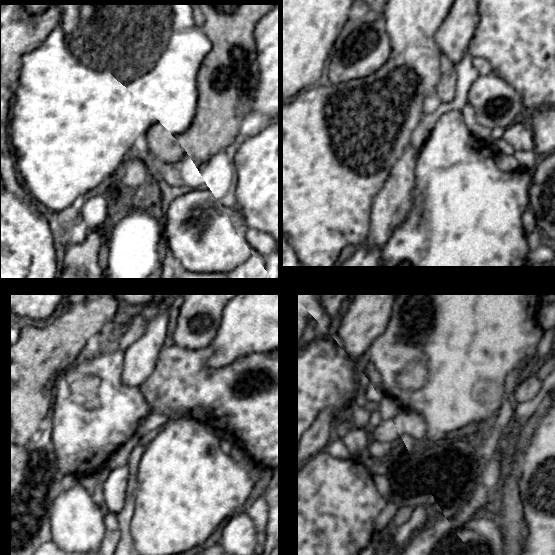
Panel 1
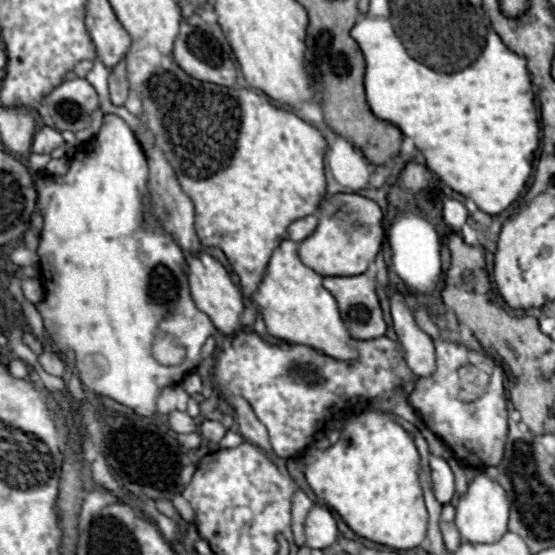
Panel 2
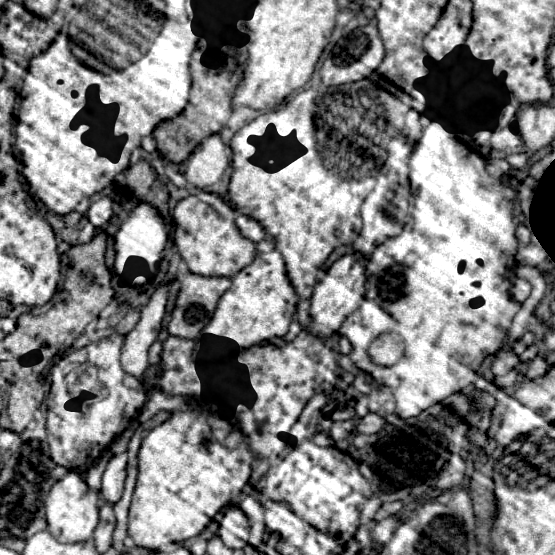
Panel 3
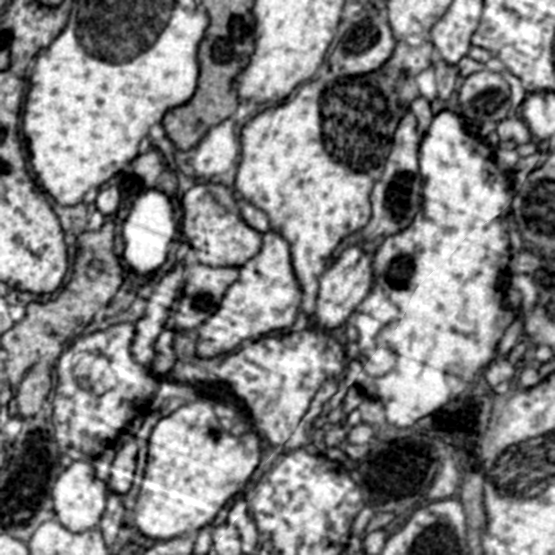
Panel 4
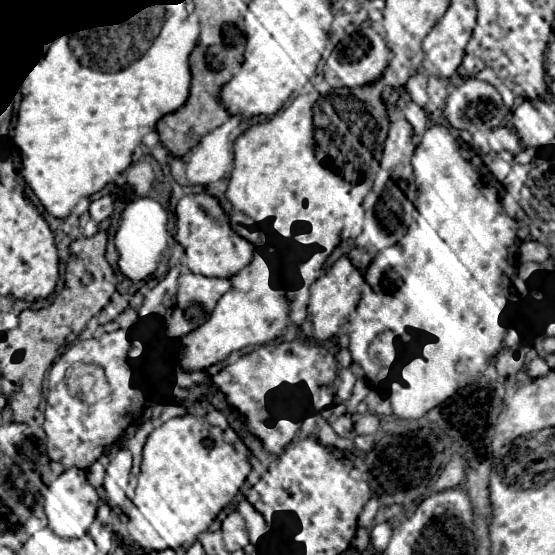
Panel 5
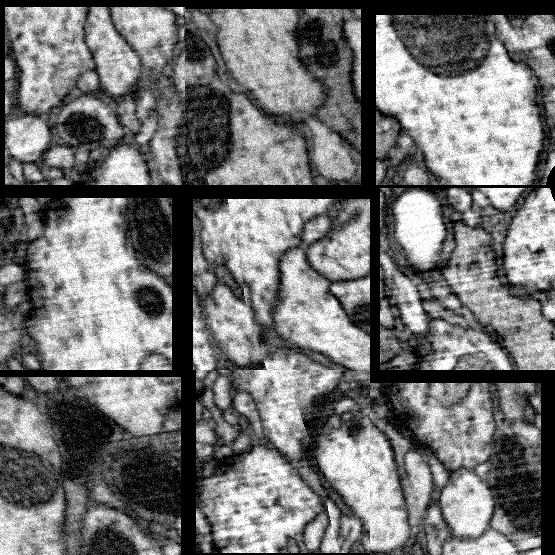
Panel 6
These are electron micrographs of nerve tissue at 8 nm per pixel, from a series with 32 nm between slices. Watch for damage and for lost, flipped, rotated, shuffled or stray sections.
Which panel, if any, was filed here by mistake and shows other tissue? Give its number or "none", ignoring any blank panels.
none

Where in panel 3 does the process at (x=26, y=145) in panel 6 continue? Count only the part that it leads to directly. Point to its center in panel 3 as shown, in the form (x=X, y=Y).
(x=537, y=123)

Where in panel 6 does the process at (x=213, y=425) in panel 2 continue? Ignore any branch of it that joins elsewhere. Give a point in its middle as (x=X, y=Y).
(x=228, y=433)

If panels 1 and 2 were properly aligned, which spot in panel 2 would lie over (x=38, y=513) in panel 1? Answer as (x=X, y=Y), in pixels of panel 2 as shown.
(x=521, y=504)

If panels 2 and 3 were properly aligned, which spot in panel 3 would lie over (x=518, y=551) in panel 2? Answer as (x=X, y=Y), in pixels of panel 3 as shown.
(x=36, y=551)

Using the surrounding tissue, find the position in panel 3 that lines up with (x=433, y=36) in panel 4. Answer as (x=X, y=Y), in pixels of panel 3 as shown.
(x=425, y=46)

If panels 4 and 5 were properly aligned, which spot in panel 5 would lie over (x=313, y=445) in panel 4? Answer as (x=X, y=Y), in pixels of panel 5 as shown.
(x=321, y=435)

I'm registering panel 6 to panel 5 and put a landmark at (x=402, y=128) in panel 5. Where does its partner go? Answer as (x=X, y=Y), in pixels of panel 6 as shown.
(x=159, y=145)

